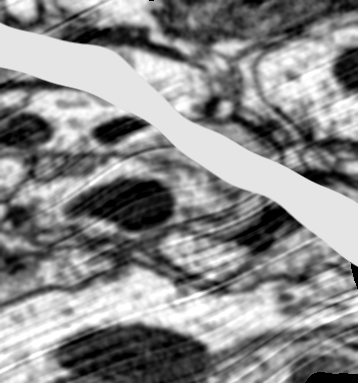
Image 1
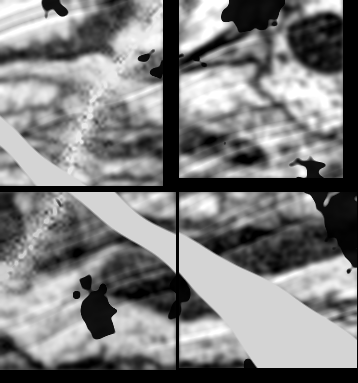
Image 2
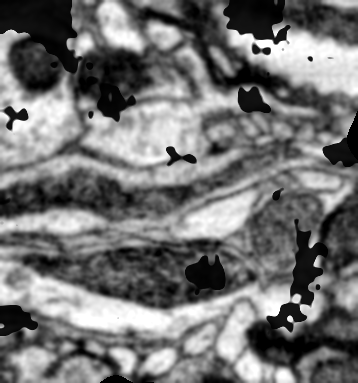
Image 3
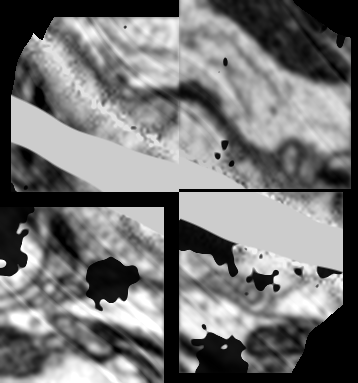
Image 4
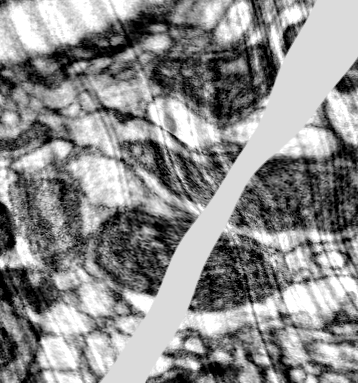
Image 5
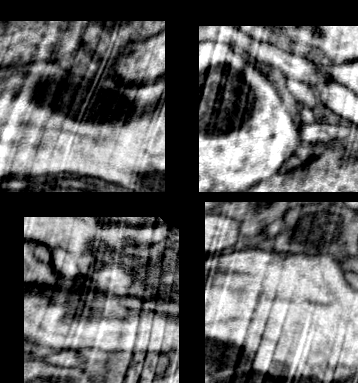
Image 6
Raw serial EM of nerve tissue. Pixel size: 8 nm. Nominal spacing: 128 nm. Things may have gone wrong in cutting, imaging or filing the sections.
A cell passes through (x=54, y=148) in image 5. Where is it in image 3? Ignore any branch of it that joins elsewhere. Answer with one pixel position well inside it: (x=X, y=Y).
(x=318, y=180)

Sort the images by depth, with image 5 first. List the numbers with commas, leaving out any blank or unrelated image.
5, 3, 2, 6, 4, 1

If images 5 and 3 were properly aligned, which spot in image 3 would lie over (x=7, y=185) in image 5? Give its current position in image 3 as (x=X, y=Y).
(x=330, y=193)

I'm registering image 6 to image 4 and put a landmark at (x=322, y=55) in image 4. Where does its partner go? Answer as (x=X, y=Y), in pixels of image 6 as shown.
(x=264, y=367)

